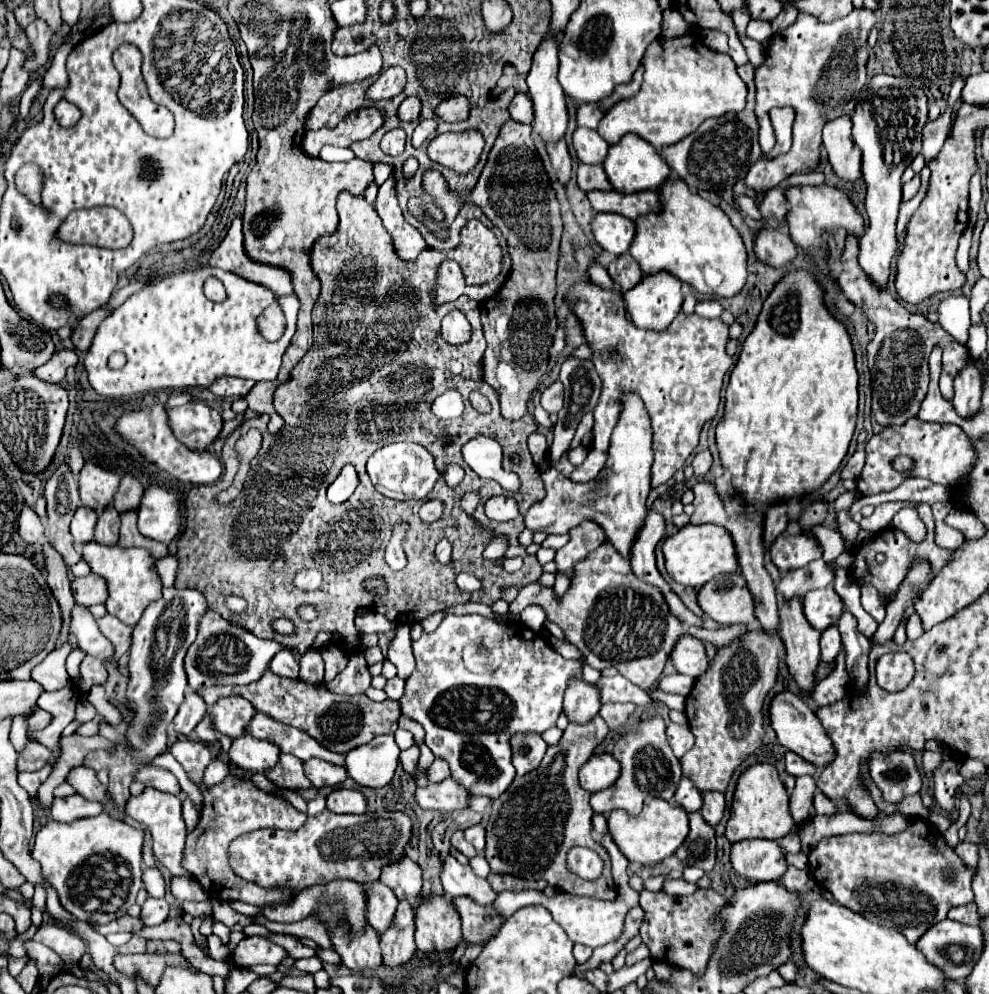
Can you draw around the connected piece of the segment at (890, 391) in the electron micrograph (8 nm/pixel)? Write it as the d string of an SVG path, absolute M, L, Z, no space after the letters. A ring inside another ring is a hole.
M847 235L845 251L843 251L843 271L839 275L839 285L843 293L863 309L867 319L877 325L875 337L867 347L869 371L873 377L873 415L879 425L901 425L911 417L917 417L917 409L927 393L929 385L929 369L927 359L933 345L941 345L943 349L943 375L941 375L941 393L945 399L953 397L953 377L961 365L965 365L967 347L957 343L939 323L929 323L923 315L907 313L903 305L891 299L889 291L873 285L873 281L863 273L857 263L859 255L859 237Z

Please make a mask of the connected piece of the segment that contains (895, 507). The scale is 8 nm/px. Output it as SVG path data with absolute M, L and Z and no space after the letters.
M887 502L878 505L871 516L862 518L859 523L861 529L867 530L872 533L878 533L885 529L892 521L892 517L901 510L903 507L911 507L916 509L918 503L913 502Z

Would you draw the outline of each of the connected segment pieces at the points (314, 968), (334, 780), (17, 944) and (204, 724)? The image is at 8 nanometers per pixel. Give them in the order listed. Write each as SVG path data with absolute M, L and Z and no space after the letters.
M316 956L311 958L298 959L295 960L294 967L300 971L314 974L322 968L322 962Z
M309 759L303 763L303 769L305 769L305 775L307 779L315 785L315 787L335 787L339 785L341 781L347 779L347 773L343 767L339 765L333 765L333 763L327 763L323 759Z
M30 926L30 928L25 931L23 934L17 935L17 937L11 942L10 947L8 949L8 955L21 958L26 955L26 951L24 946L21 946L21 942L24 942L28 939L32 939L33 935L37 932L38 926Z
M205 715L205 719L199 723L199 727L195 729L195 735L193 735L197 741L209 741L213 743L215 741L215 731L211 727L211 721L209 721L209 715Z

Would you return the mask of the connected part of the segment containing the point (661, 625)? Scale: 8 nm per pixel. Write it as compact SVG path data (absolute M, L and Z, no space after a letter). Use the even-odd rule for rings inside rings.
M609 541L575 565L565 595L559 597L553 587L529 583L519 591L517 599L509 603L509 613L521 613L527 605L543 607L547 619L563 629L565 637L583 651L591 667L599 671L617 667L625 679L647 693L651 693L675 643L685 633L683 621L669 611L663 593L655 585L637 579L629 559L615 551Z

